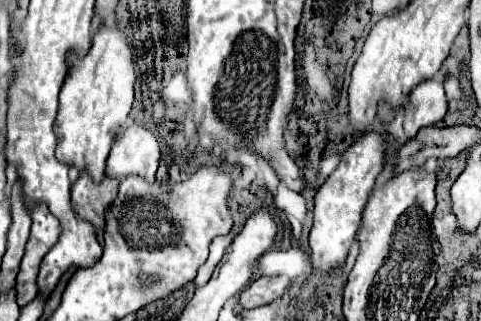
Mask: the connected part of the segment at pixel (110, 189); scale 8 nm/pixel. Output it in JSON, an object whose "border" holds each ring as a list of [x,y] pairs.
{"border":[[[86,171],[80,173],[78,181],[72,185],[72,203],[76,207],[76,215],[94,223],[96,231],[104,229],[104,209],[112,203],[118,191],[118,177],[108,177],[96,183]]]}

